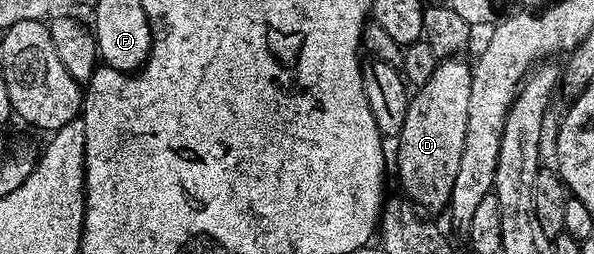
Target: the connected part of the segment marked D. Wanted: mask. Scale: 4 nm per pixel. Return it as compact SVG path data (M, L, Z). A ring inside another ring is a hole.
M462 58L441 61L437 70L432 74L432 78L428 78L428 82L421 84L413 93L408 106L408 118L404 118L404 130L396 138L398 180L403 188L401 191L419 209L427 213L438 212L441 208L443 211L449 205L452 186L456 182L456 169L460 167L460 154L464 154L464 130L468 130L468 97L472 90L470 69L471 65L465 64Z

